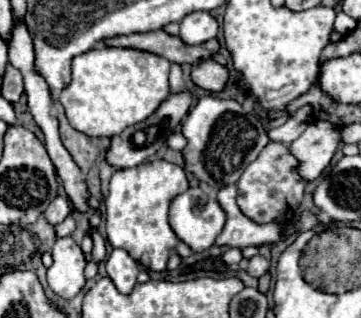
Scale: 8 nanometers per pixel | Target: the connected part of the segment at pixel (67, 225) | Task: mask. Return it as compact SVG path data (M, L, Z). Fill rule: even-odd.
M70 213L70 215L62 223L60 223L60 225L56 225L56 227L54 227L54 231L56 231L56 239L70 235L70 233L74 231L75 227L76 222L72 216L72 213Z

